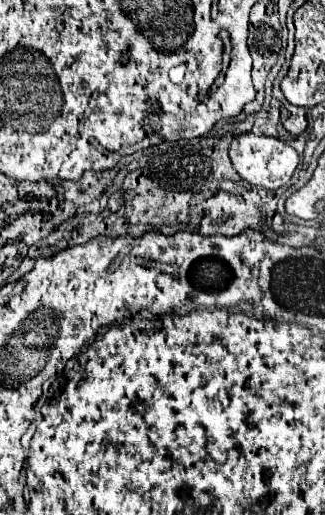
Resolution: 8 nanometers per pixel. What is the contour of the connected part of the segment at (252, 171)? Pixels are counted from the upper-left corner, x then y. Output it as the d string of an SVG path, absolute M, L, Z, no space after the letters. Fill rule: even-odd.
M241 133L237 135L229 145L229 157L233 163L233 169L251 185L273 191L289 183L293 171L299 165L299 155L293 147L281 143L279 139L257 135L257 133Z

